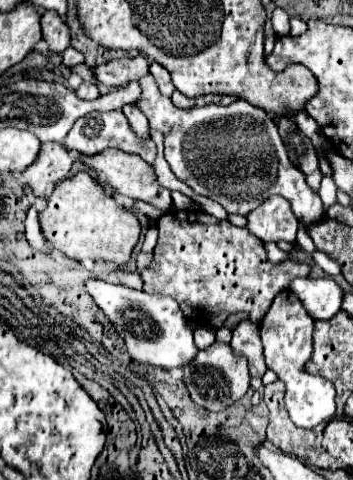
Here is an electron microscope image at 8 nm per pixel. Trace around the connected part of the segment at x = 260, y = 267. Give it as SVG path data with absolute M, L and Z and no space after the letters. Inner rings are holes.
M170 211L158 221L158 243L154 249L154 261L148 265L150 271L142 271L140 277L144 281L146 293L160 293L170 295L180 305L182 313L186 317L200 315L202 319L192 319L196 323L210 323L214 329L220 329L226 319L234 313L246 313L252 323L260 323L264 319L264 313L270 309L272 299L276 293L290 287L290 281L296 277L308 277L310 265L298 259L286 259L282 263L272 263L266 257L266 251L262 247L262 241L252 237L248 229L236 227L230 221L220 221L204 211Z

